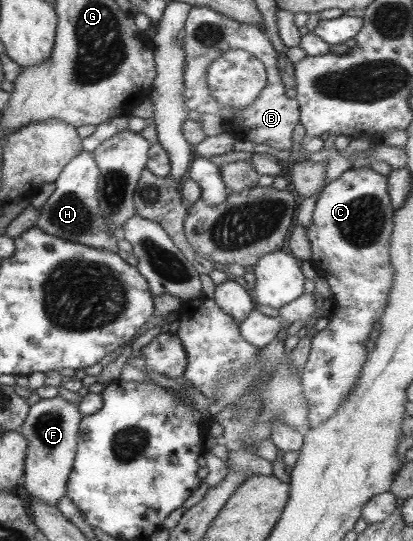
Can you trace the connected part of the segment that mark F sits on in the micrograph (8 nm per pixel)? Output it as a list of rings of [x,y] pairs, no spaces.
[[[58,395],[48,399],[40,398],[29,406],[26,418],[19,428],[26,439],[24,470],[20,483],[28,496],[40,500],[42,504],[56,507],[56,502],[64,495],[66,480],[76,454],[81,416],[76,405]]]

